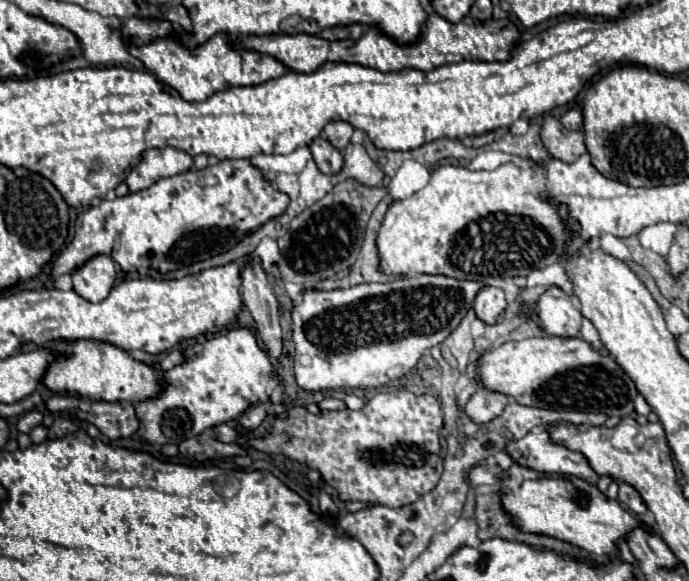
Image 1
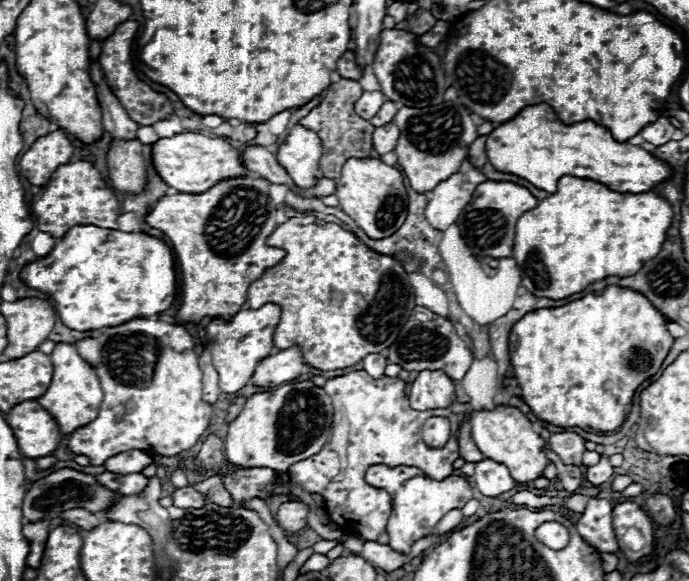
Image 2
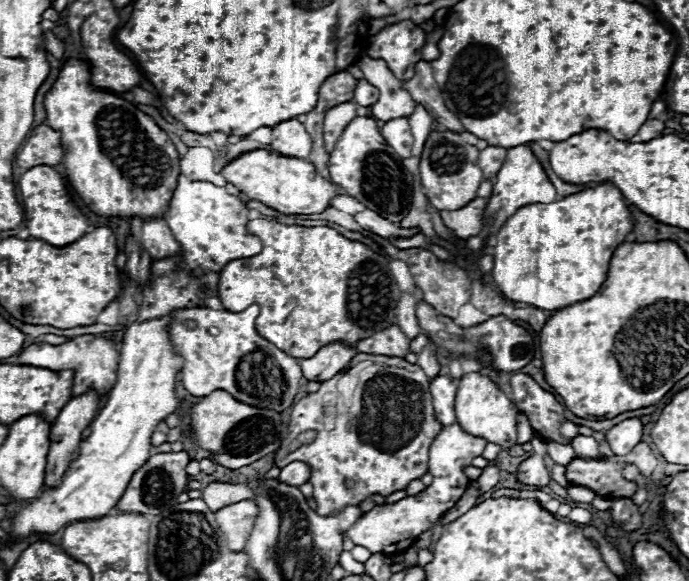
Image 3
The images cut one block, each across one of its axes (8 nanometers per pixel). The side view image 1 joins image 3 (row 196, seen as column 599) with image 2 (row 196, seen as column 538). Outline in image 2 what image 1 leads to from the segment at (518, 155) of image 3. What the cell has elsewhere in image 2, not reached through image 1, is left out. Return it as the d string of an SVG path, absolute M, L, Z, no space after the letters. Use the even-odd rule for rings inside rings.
M486 180L476 186L470 206L466 206L466 210L462 210L462 214L458 218L458 228L460 228L460 234L474 256L506 258L506 256L512 256L516 220L524 212L532 210L534 206L538 206L538 200L530 194L528 188L514 184L514 182Z

